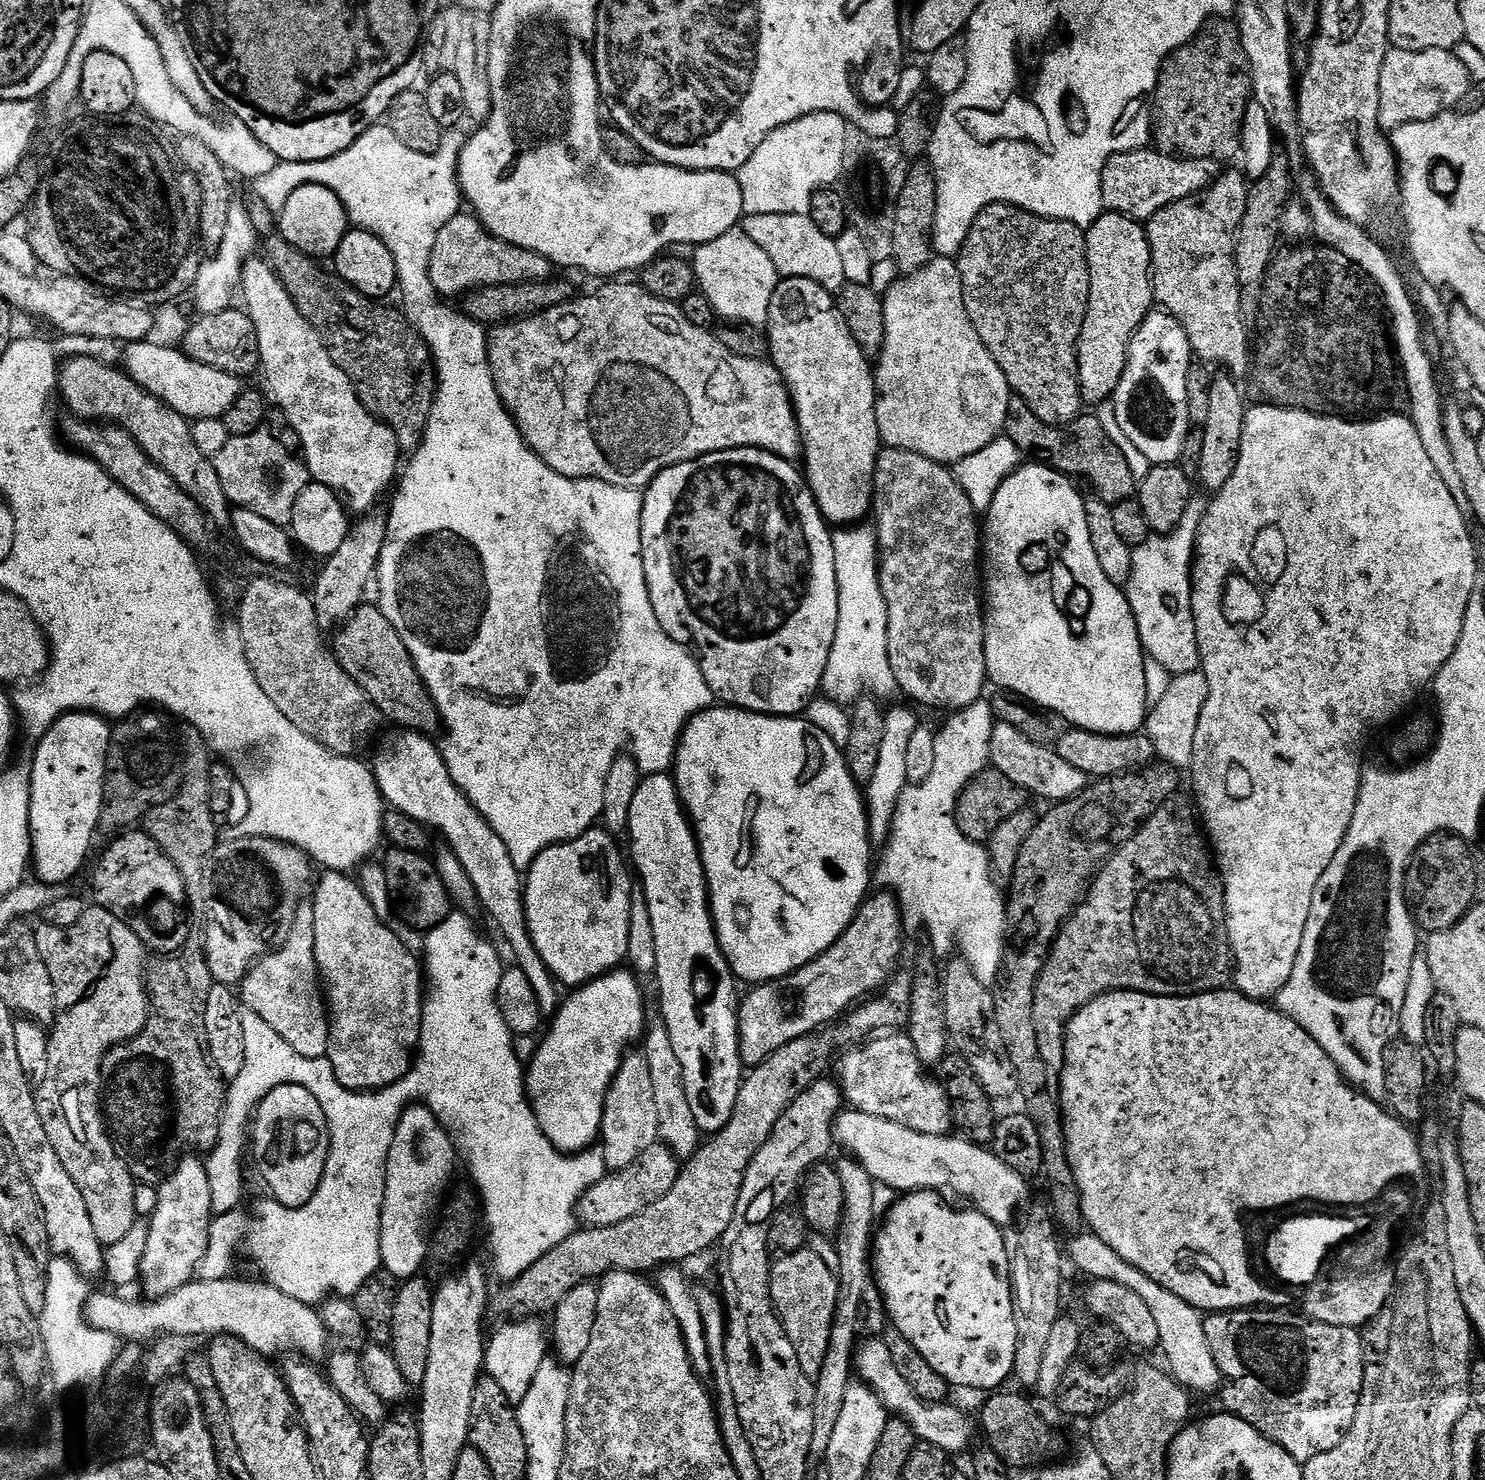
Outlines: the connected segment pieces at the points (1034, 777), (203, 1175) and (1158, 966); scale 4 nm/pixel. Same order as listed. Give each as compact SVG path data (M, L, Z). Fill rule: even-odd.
M997 723L993 727L990 754L992 755L990 764L995 771L1006 774L1010 782L1014 782L1033 797L1041 796L1042 799L1048 800L1047 802L1072 800L1085 792L1090 783L1090 778L1082 774L1082 770L1070 766L1070 762L1065 762L1056 753L1055 747L1030 742L1030 738L1018 734L1018 730L1014 730L1014 726L1009 724Z
M185 1155L179 1161L181 1164L165 1178L164 1185L159 1185L157 1209L147 1221L150 1239L146 1242L146 1255L142 1258L138 1281L139 1287L144 1287L148 1295L145 1297L168 1296L197 1279L214 1219L207 1177L209 1169L200 1160L203 1159L199 1155Z
M1183 794L1171 796L1164 805L1159 808L1146 823L1132 835L1130 840L1123 841L1113 851L1105 862L1104 867L1096 874L1092 885L1088 887L1088 895L1075 905L1074 911L1064 921L1059 932L1052 941L1052 950L1044 962L1044 969L1036 983L1036 997L1034 998L1034 1031L1038 1033L1038 1054L1042 1063L1046 1065L1046 1078L1048 1085L1054 1090L1060 1087L1060 1075L1064 1069L1066 1050L1064 1039L1068 1022L1073 1014L1082 1010L1094 998L1098 998L1103 992L1145 992L1151 996L1197 996L1200 992L1218 992L1225 987L1224 984L1233 979L1234 961L1232 948L1228 944L1228 923L1226 922L1226 902L1224 901L1224 882L1214 863L1213 853L1210 851L1209 841L1198 823L1197 809L1193 801L1188 800Z

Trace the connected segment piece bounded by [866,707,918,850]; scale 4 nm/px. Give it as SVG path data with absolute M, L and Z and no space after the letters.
M888 708L884 721L886 734L882 737L882 747L878 757L878 766L874 770L874 778L866 786L866 811L868 814L868 840L873 849L883 849L892 833L892 824L898 819L896 807L904 796L904 788L909 787L906 778L906 753L910 737L918 727L918 720L908 708Z

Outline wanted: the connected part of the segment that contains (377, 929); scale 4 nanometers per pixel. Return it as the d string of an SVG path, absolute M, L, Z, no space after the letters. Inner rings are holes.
M330 871L323 875L315 881L310 903L314 910L314 954L330 1017L327 1057L342 1086L352 1092L374 1092L398 1082L413 1066L426 999L422 964L391 932L393 929L374 914L374 906L370 906L366 894L362 894L359 883L351 875Z

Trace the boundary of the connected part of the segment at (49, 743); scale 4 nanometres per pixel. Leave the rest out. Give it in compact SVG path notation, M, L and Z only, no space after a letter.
M68 712L35 745L31 767L32 870L42 884L67 885L82 868L97 835L104 801L105 766L114 736L103 717Z

